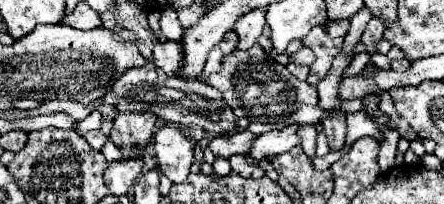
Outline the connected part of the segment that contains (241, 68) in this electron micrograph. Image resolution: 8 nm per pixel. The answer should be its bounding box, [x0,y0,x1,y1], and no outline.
[200,43,318,123]

